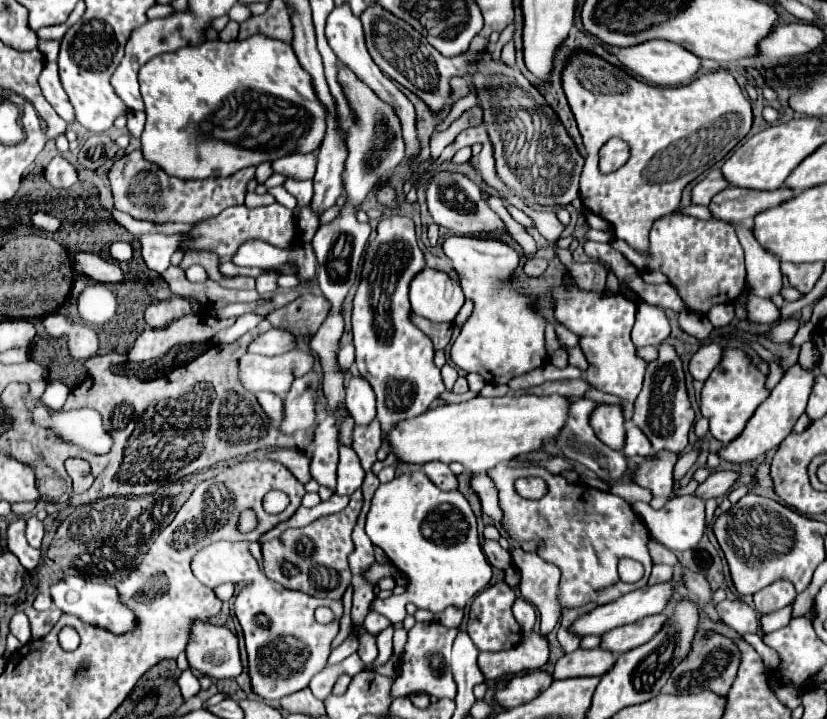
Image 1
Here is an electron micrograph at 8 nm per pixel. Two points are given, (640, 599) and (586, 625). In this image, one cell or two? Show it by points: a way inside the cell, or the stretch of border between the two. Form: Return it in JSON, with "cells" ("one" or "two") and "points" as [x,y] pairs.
{"cells":"one","points":[[613,619]]}

